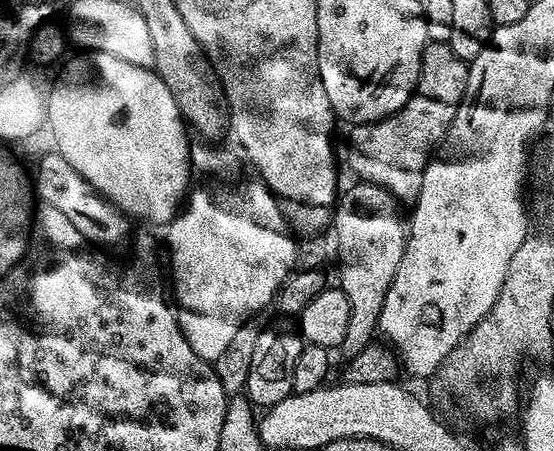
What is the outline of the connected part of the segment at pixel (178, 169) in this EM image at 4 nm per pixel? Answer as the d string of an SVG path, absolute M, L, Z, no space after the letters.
M92 53L84 58L88 59L74 60L61 73L60 80L52 87L52 92L49 90L46 95L46 127L47 130L52 130L52 139L56 142L56 145L54 145L55 150L60 152L62 157L82 175L85 181L90 183L97 194L108 199L126 216L136 221L137 219L145 219L148 223L161 223L161 225L171 223L174 216L176 216L176 212L180 210L185 202L190 190L188 178L193 178L194 175L192 162L188 156L190 131L180 115L178 105L174 101L174 93L170 93L170 89L166 89L166 81L162 81L162 77L158 77L151 67L130 65L130 61L121 61L119 57L110 57L106 53Z

